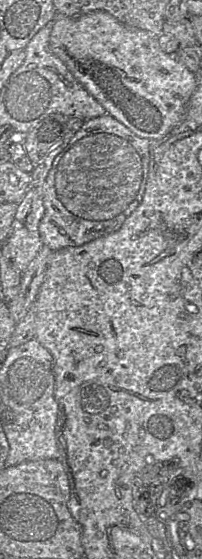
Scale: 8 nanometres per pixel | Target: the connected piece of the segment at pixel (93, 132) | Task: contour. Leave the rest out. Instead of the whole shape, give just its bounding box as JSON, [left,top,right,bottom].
[39,114,150,251]

